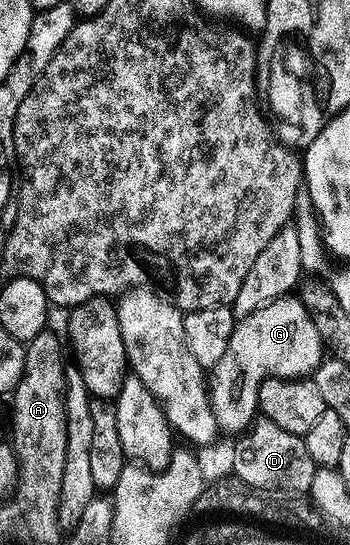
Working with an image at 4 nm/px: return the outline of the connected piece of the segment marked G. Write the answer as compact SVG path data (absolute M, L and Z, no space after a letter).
M285 296L250 312L250 316L239 319L230 336L230 344L226 344L226 356L218 360L210 368L207 379L208 403L216 417L217 427L228 434L236 434L239 430L247 431L258 414L258 388L268 378L306 378L316 372L325 357L324 345L320 343L318 328L314 328L314 320L310 320L310 312L301 304L299 297Z

